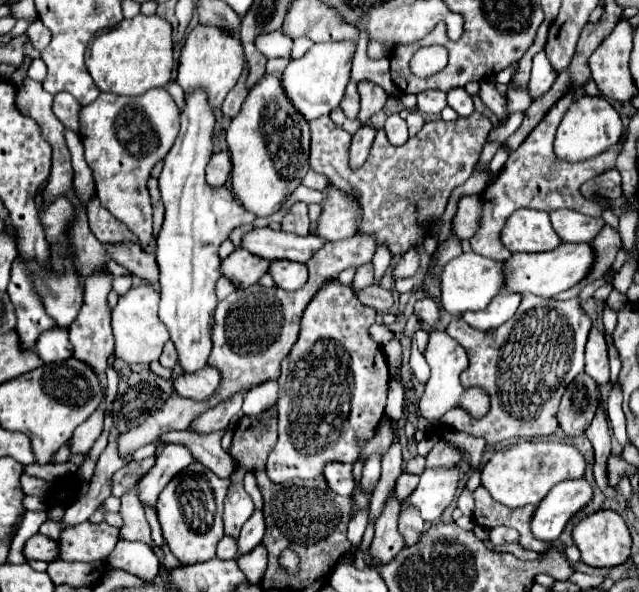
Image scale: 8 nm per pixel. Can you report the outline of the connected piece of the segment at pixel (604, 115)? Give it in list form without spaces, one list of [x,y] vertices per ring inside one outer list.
[[[583,95],[571,103],[567,113],[563,115],[557,135],[555,135],[555,153],[559,159],[581,161],[599,155],[607,147],[615,145],[623,135],[623,123],[619,113],[611,107],[611,103],[599,95]]]

